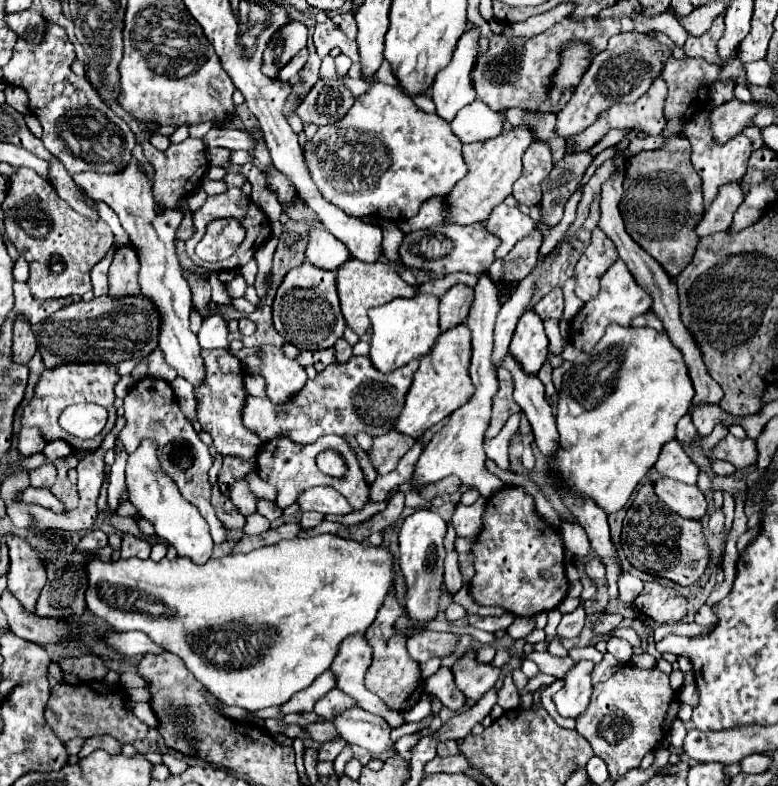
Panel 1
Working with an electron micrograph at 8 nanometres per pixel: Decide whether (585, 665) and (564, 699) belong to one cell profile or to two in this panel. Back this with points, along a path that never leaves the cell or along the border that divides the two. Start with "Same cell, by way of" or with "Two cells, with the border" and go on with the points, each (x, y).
Same cell, by way of (572, 688)

